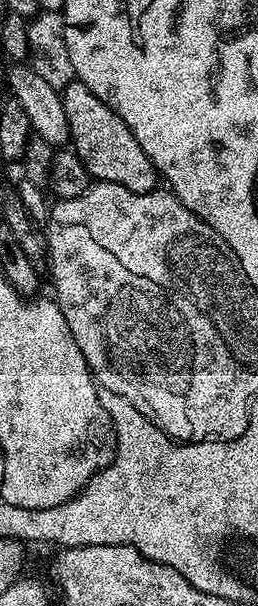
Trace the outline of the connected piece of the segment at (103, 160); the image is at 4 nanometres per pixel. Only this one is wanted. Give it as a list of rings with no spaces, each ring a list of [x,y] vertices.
[[[74,78],[73,82],[66,85],[60,93],[63,109],[67,113],[71,150],[79,157],[79,161],[83,161],[83,165],[94,180],[123,185],[123,189],[131,189],[131,193],[147,193],[158,186],[157,170],[154,169],[153,162],[149,160],[147,153],[143,153],[143,145],[135,141],[135,133],[131,133],[131,129],[127,129],[125,122],[107,104],[99,101],[99,97],[95,97],[95,93],[91,93],[91,89],[87,89],[87,85],[83,85],[81,79]]]

